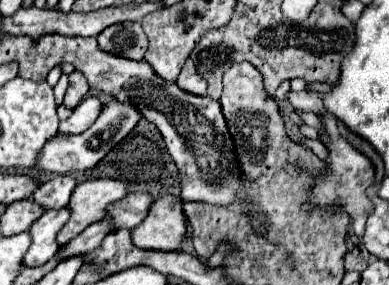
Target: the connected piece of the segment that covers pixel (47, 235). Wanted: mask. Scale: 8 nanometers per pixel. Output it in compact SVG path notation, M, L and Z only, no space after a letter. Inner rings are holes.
M68 207L44 211L44 215L30 227L32 247L28 249L28 253L24 257L24 265L42 267L48 259L52 259L56 255L56 251L60 249L60 245L56 241L56 233L60 233L60 229L64 227L64 221L68 221L68 217L70 217Z

